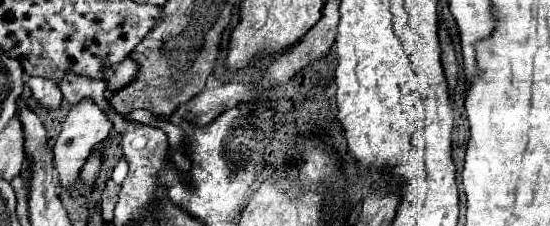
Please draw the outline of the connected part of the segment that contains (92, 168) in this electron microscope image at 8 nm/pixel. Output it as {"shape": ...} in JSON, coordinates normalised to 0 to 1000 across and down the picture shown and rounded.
{"shape":[[[171,681],[171,690],[153,726],[145,779],[149,779],[149,796],[153,796],[156,814],[167,814],[171,788],[178,779],[178,752],[182,752],[182,681]]]}

